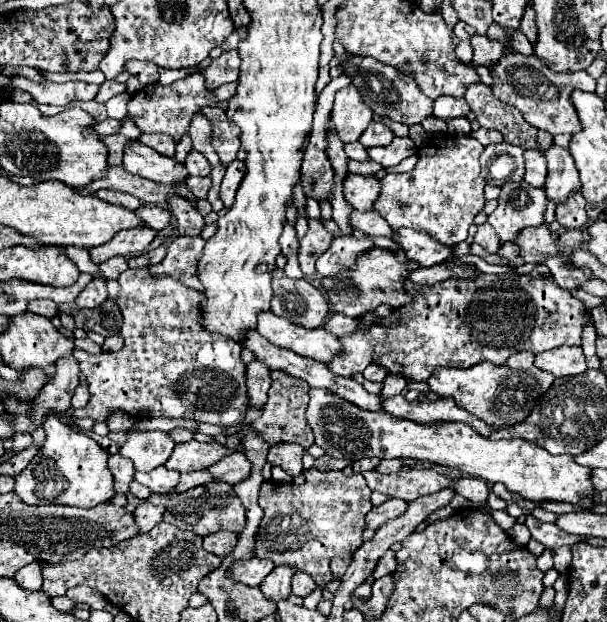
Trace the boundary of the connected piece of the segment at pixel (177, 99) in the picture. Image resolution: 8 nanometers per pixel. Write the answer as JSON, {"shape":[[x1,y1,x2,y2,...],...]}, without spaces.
{"shape":[[192,73,180,81,174,81,172,85,152,85,152,87,146,87,142,91,138,91,134,97,132,97,127,105,128,117,136,123,136,127,142,131,142,133,164,133,164,135,170,135,176,143,180,143,180,139,188,133,190,129,190,121,194,117,194,113,202,107,202,105,212,105,212,103,220,103,220,101,226,101,228,97,232,97,236,93,236,83,230,83,230,85,222,85,220,91,210,91,206,89,204,85,204,77,202,73]]}

